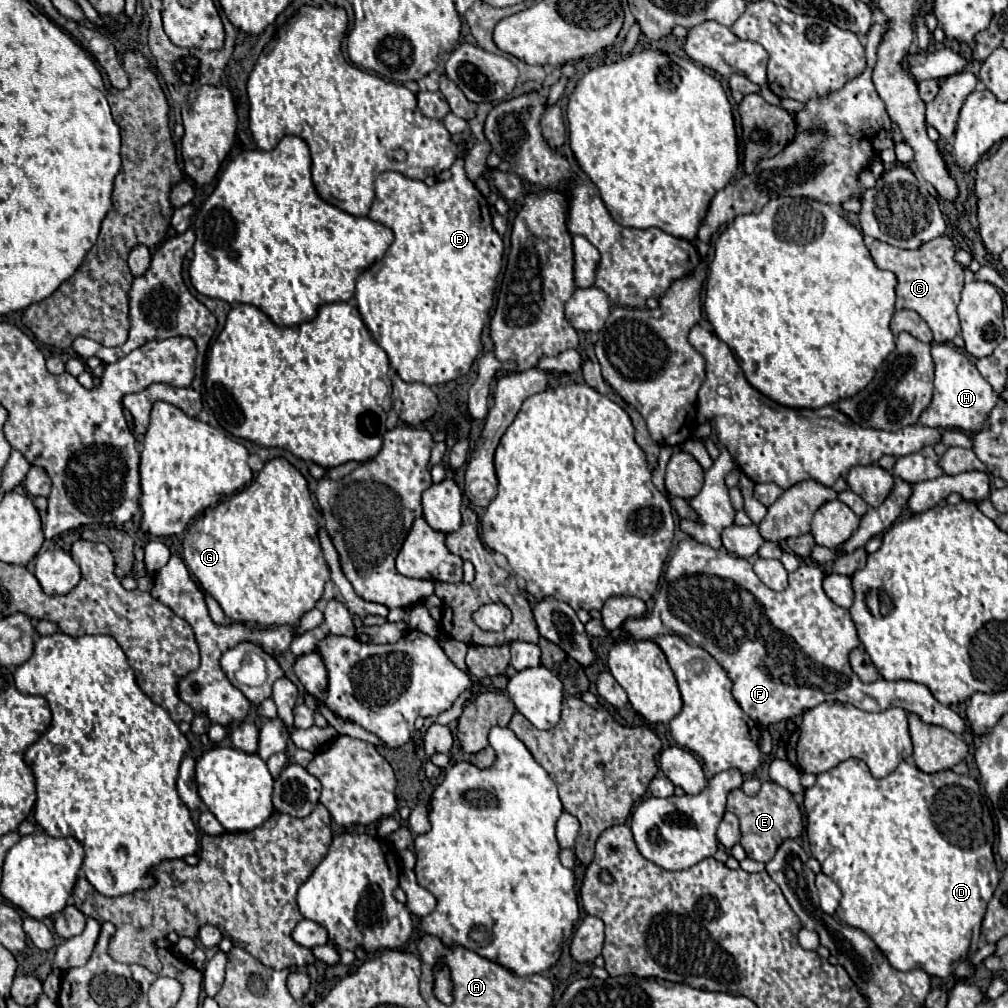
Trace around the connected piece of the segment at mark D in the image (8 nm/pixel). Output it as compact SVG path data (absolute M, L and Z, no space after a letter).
M848 758L848 760L840 762L836 768L828 770L816 778L816 784L805 790L803 805L806 808L806 834L810 840L812 856L820 862L822 872L826 876L830 876L842 890L842 900L840 900L840 906L836 908L836 916L840 918L840 922L844 922L852 928L864 930L876 942L876 946L882 950L882 954L888 958L888 962L896 970L906 972L910 968L920 968L930 976L938 976L938 978L952 976L954 970L958 968L958 964L970 956L972 936L974 936L974 950L976 950L976 934L980 932L986 904L990 902L994 888L1000 880L996 864L994 864L994 852L992 852L994 838L996 838L994 824L990 818L988 806L982 802L978 782L970 776L954 774L952 770L926 774L926 772L920 772L912 762L902 762L890 776L878 780L870 774L868 766L862 760Z

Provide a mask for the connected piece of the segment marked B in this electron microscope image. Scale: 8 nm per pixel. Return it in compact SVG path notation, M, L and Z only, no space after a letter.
M458 132L450 136L454 144L462 146L452 164L452 178L426 186L420 180L408 180L398 172L382 172L376 178L376 196L368 218L390 228L394 242L382 260L374 262L356 282L356 300L360 316L370 330L374 342L388 354L390 366L404 382L444 384L468 374L472 362L482 350L482 330L490 320L494 302L496 278L502 268L504 244L492 228L486 198L464 174L464 154L472 148L472 136Z

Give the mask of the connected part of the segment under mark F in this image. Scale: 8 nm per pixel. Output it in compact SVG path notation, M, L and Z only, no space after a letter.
M688 538L676 546L674 556L668 560L668 568L664 572L662 588L670 588L668 610L660 610L658 606L648 616L626 620L624 626L626 632L630 632L638 640L650 640L660 634L676 634L686 642L704 648L732 680L732 696L738 706L762 726L790 720L822 702L854 702L856 708L866 712L882 712L886 708L900 706L906 712L920 716L920 720L926 724L936 724L948 728L954 734L962 734L966 730L966 722L952 708L940 704L924 684L906 680L888 682L884 678L872 684L864 684L852 672L848 654L861 643L856 636L850 612L836 606L824 594L822 578L824 572L818 566L800 564L798 570L790 572L788 588L782 592L774 592L760 582L748 560L726 552L724 548L712 550L710 546Z

